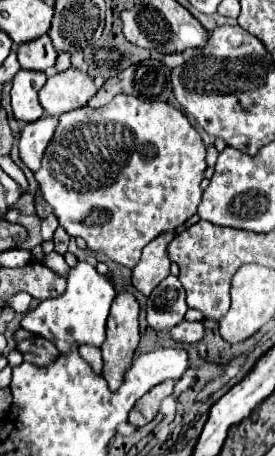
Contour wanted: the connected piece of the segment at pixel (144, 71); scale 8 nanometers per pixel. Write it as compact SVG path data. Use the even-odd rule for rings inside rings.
M141 62L123 70L119 76L109 78L101 90L89 100L87 106L101 108L109 104L117 94L135 96L147 102L167 102L173 92L171 70L161 62Z

